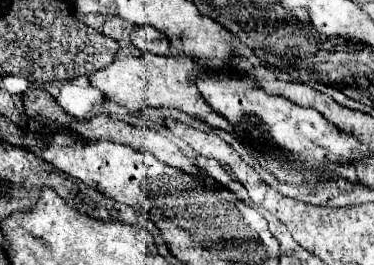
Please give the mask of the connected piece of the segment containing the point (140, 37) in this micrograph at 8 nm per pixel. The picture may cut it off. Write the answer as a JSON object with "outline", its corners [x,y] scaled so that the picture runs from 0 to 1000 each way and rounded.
{"outline":[[[401,98],[369,106],[353,136],[353,158],[380,189],[380,196],[406,196],[406,204],[455,204],[455,158],[444,136],[433,136],[422,113]]]}

